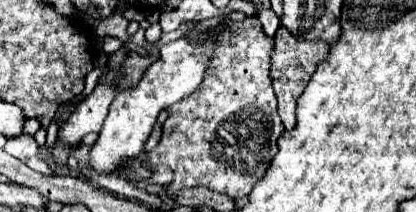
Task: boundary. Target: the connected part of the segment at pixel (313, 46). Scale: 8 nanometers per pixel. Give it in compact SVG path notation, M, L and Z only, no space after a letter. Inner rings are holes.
M279 27L275 33L275 53L271 55L271 79L273 79L273 89L279 101L279 115L283 119L285 131L291 131L295 127L295 111L297 111L297 99L305 91L311 75L315 73L315 67L327 59L329 47L323 41L301 41L295 39L287 27Z

